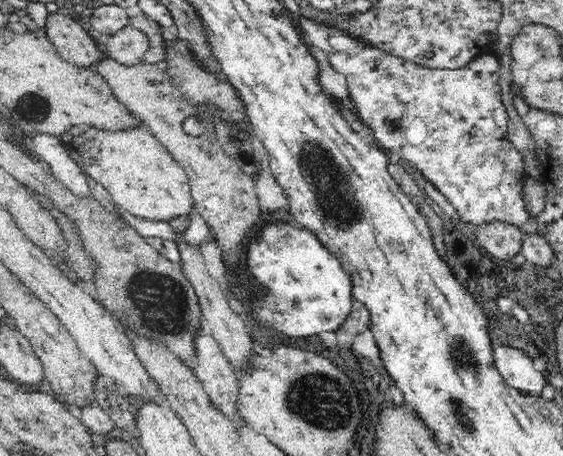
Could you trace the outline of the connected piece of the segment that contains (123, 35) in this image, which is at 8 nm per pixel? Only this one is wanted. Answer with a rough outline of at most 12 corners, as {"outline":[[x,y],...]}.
{"outline":[[127,24],[101,47],[112,60],[135,65],[148,36]]}

